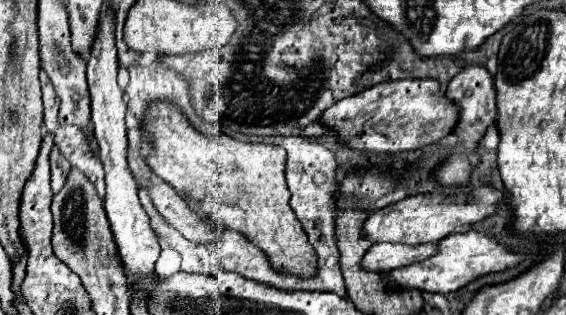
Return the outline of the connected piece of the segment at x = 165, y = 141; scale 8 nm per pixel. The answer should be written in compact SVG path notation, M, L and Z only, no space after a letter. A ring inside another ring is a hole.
M168 102L154 104L146 122L156 150L148 164L156 176L166 180L180 194L200 200L200 210L210 214L220 226L246 234L268 254L276 270L300 276L312 276L316 272L316 252L308 244L306 232L290 208L290 192L284 176L284 148L246 144L224 134L204 136L188 124L176 106Z

